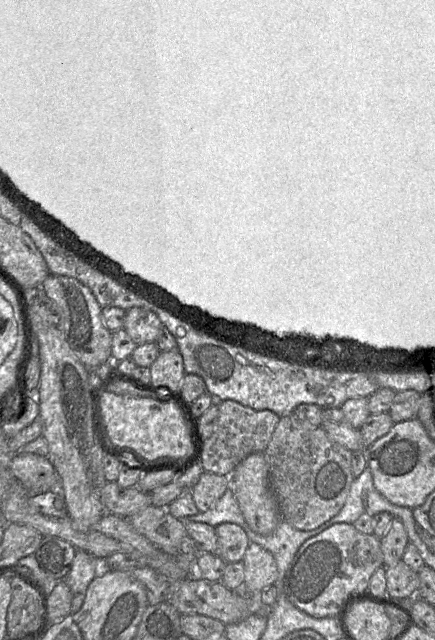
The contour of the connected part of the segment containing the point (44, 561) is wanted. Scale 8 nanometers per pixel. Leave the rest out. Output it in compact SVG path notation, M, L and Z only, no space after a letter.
M43 536L34 556L42 570L55 579L64 579L74 560L77 549L55 536Z

